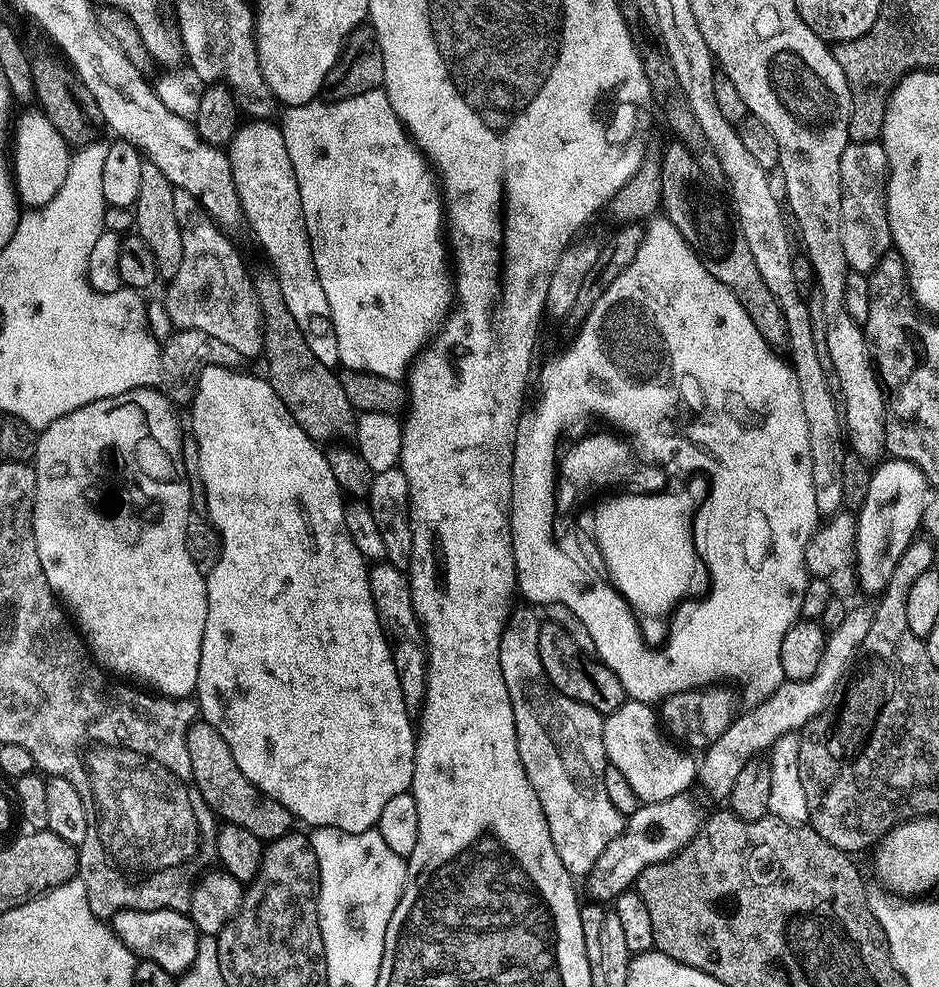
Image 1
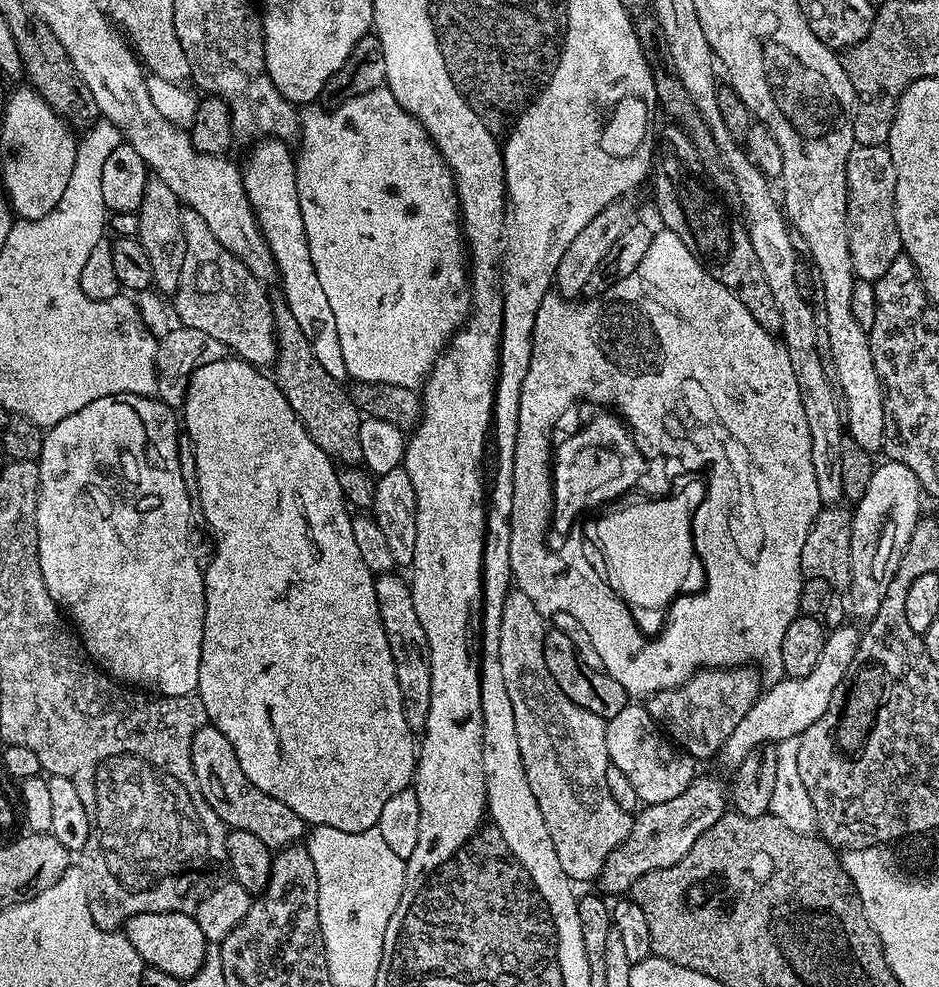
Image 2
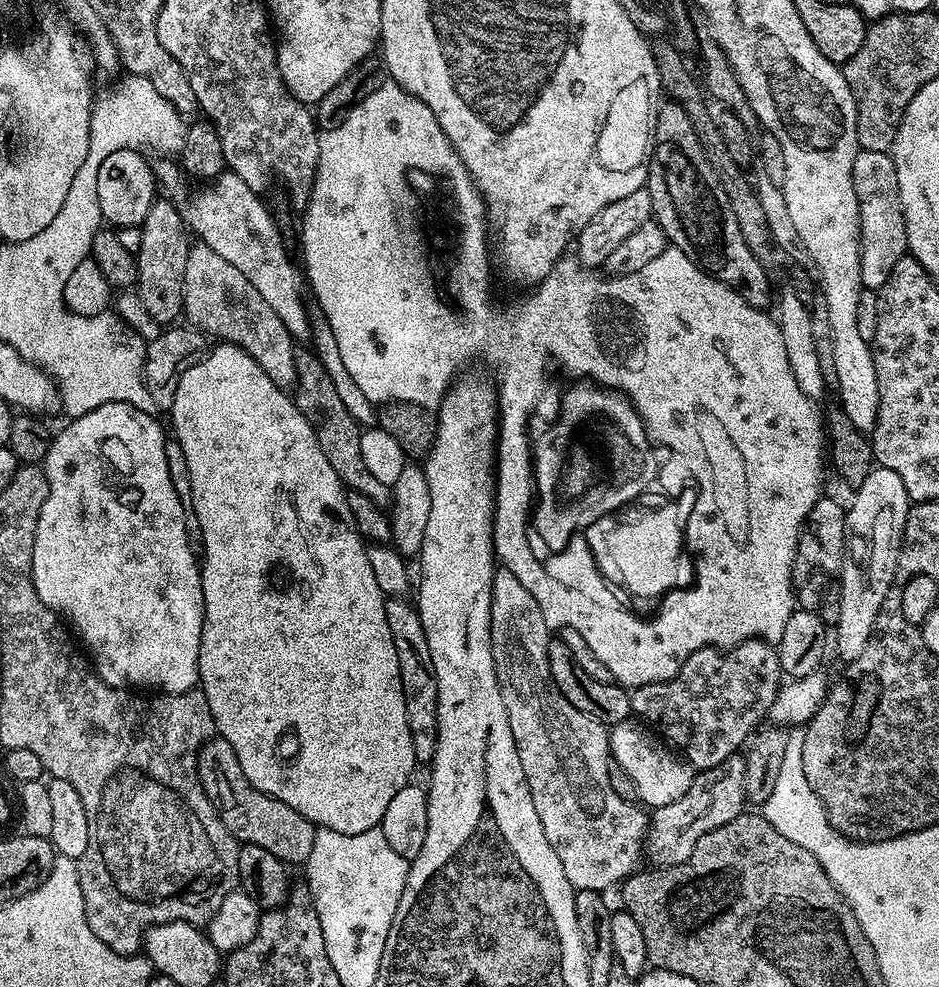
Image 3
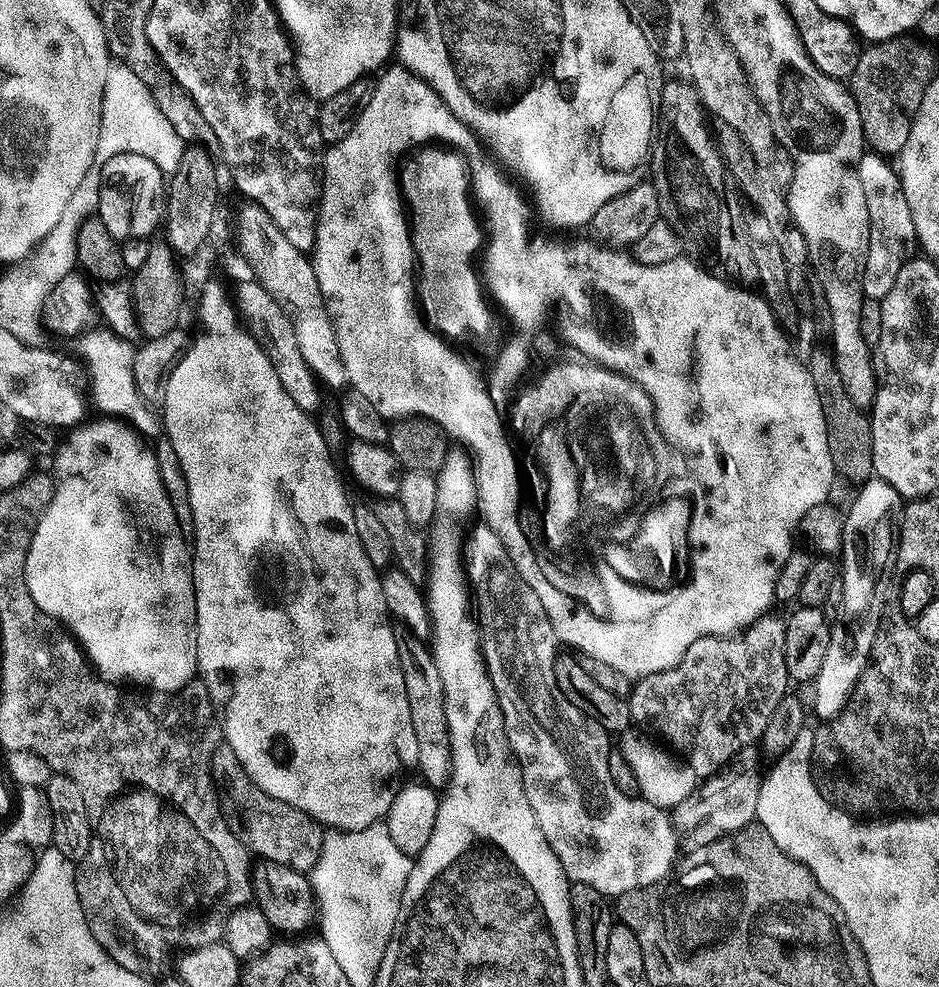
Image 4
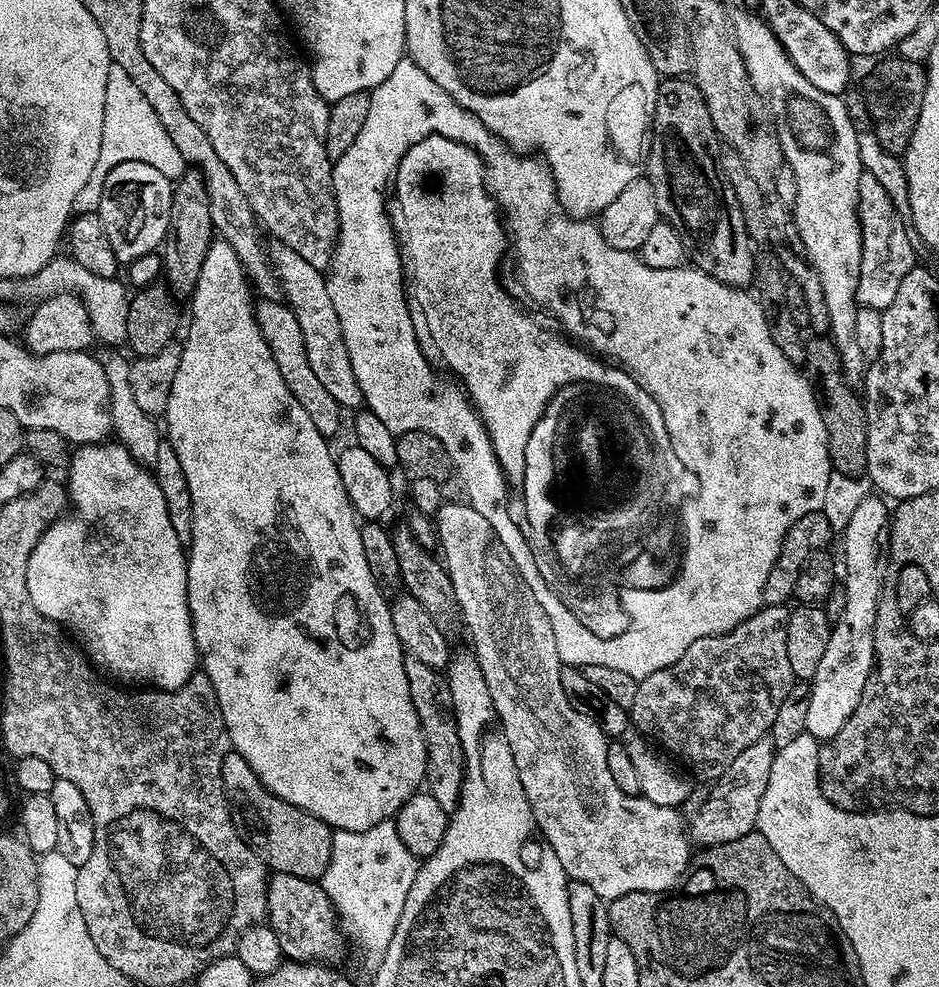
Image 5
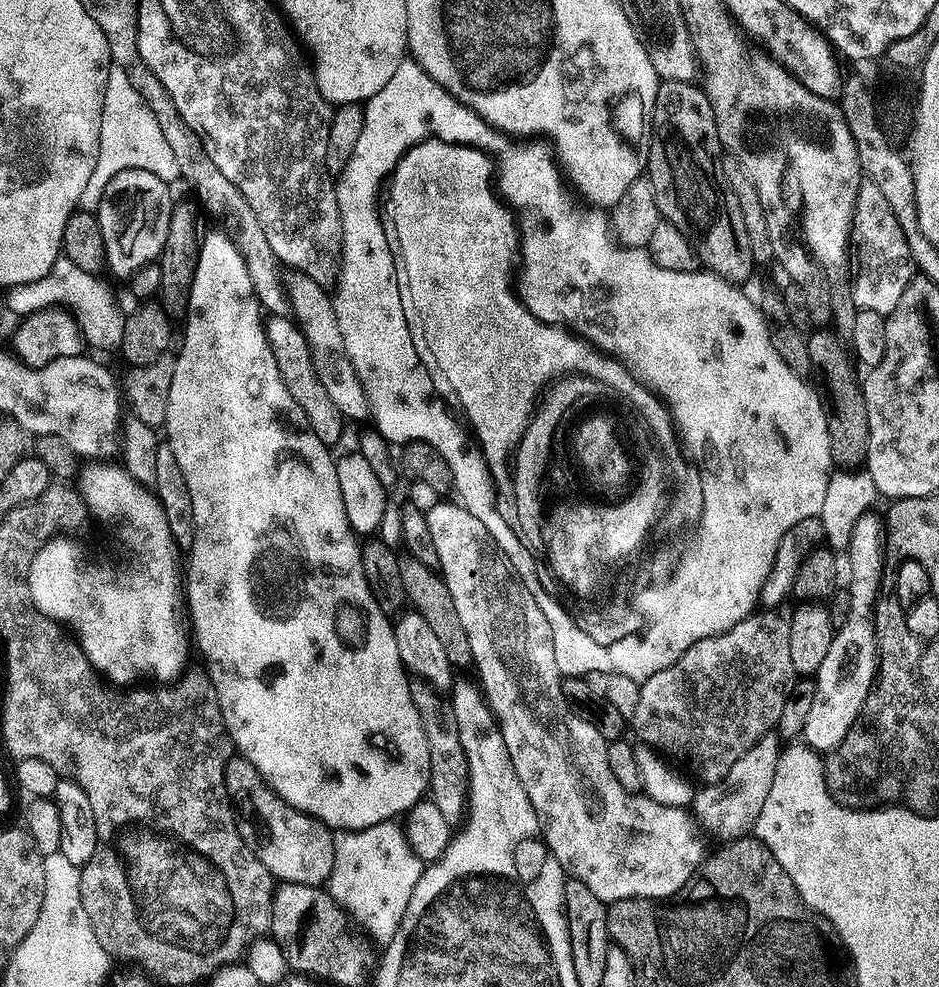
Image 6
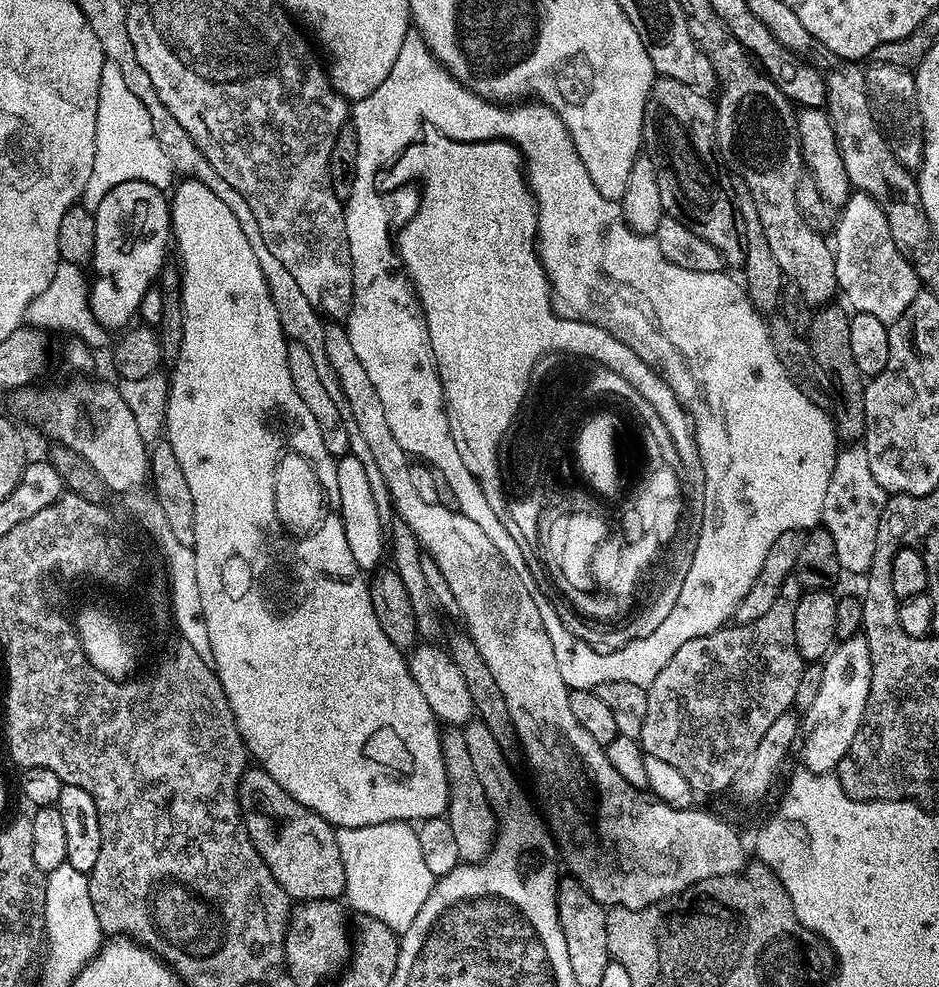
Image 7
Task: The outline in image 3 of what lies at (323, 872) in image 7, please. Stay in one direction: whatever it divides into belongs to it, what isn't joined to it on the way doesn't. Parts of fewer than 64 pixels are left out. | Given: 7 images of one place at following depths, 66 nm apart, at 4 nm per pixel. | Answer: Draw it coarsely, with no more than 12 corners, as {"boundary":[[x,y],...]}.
{"boundary":[[219,734],[198,753],[208,801],[237,842],[288,866],[317,825],[242,774]]}

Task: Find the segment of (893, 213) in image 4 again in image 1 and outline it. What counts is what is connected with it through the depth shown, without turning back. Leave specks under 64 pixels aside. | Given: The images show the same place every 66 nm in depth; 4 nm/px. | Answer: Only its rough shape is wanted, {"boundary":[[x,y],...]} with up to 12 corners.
{"boundary":[[883,144],[842,150],[842,254],[867,274],[892,248]]}

